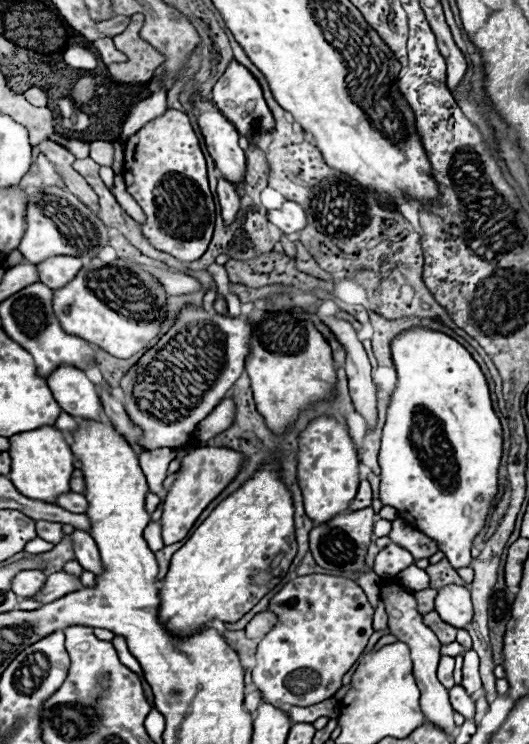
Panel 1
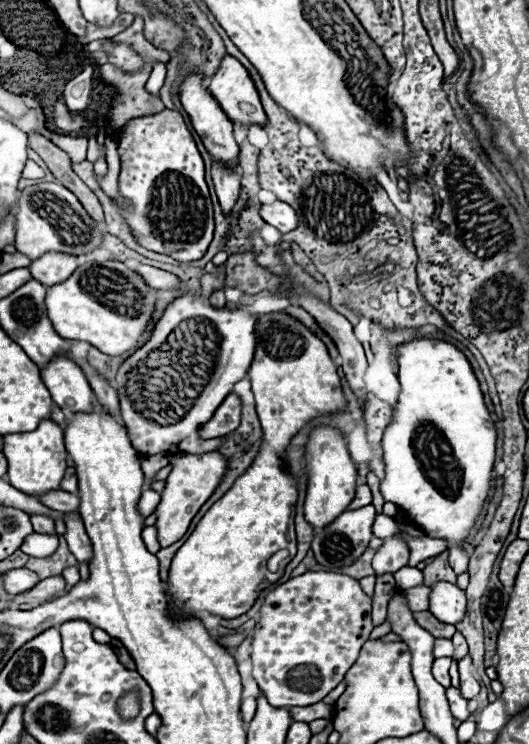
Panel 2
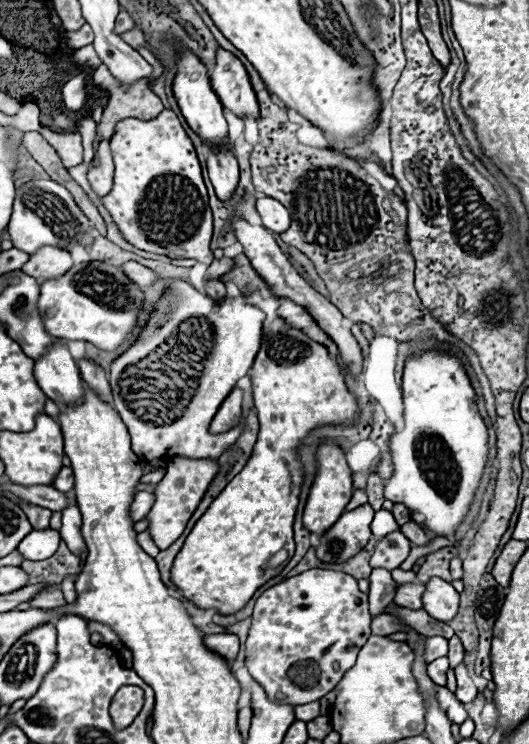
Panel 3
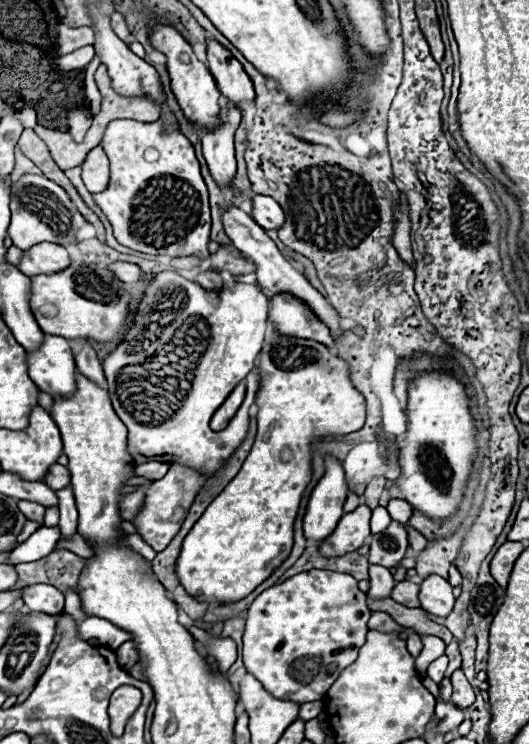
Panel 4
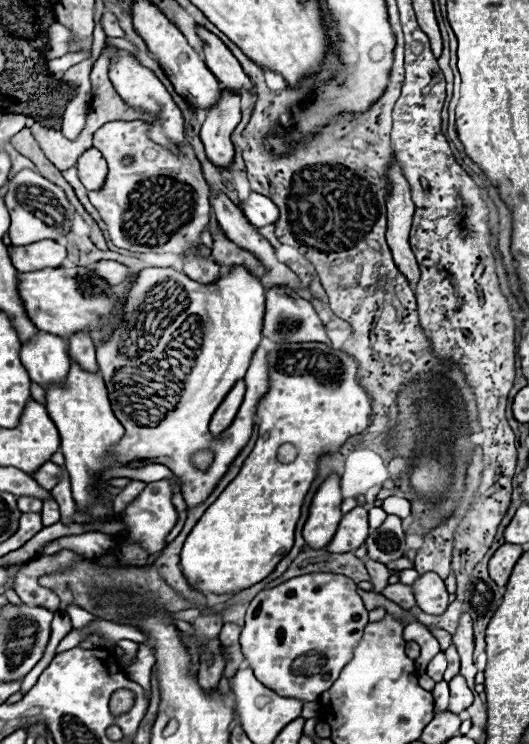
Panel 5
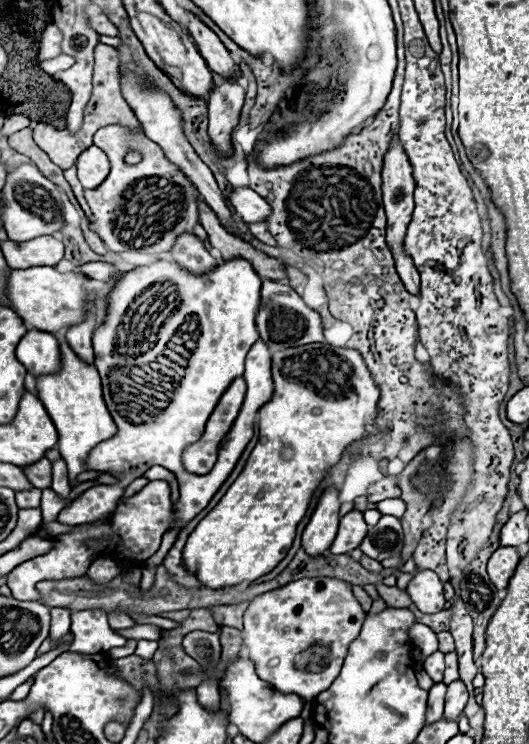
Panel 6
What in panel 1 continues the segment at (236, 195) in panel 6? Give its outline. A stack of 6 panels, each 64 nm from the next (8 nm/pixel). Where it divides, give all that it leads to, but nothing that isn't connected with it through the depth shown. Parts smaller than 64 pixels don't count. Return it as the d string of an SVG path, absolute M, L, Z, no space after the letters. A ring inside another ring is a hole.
M284 202L282 208L278 210L268 210L266 212L268 220L278 226L284 234L294 234L298 230L302 230L306 226L306 214L300 206L296 206L294 202Z

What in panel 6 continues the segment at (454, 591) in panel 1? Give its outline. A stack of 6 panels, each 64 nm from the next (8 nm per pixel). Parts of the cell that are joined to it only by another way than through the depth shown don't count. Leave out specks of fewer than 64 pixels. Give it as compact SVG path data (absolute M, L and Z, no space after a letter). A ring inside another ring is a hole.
M418 570L408 582L408 594L416 608L424 614L436 614L444 610L444 590L440 578L432 570Z

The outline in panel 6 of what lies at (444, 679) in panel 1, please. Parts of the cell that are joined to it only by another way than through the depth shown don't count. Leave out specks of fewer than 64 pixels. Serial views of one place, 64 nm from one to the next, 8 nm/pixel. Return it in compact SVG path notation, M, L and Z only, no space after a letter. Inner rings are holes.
M434 652L424 660L424 670L428 672L428 676L434 682L442 682L442 674L444 674L444 654L442 652Z

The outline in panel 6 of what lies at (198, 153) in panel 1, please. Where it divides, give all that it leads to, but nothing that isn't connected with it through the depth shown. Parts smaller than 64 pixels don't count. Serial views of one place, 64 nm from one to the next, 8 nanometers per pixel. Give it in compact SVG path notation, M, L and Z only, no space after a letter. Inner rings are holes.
M122 126L100 128L94 136L94 144L104 148L112 170L104 184L96 186L94 190L84 190L84 198L96 218L90 228L102 238L110 252L168 252L180 232L192 232L192 228L198 224L198 190L184 176L184 172L176 168L176 164L166 160L162 148L148 142L142 146L144 160L140 164L126 164L124 156L128 148L136 146L136 138Z

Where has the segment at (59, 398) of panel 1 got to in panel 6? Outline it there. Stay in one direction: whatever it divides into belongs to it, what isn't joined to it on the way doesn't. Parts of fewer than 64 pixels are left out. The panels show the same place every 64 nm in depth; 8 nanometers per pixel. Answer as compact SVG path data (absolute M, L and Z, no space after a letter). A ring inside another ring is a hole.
M28 330L16 346L16 356L34 376L54 374L60 370L58 340L50 332Z

